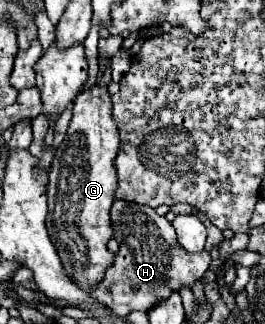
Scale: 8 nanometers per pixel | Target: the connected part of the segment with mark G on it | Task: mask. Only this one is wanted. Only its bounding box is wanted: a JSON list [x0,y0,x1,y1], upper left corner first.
[46,71,118,285]

